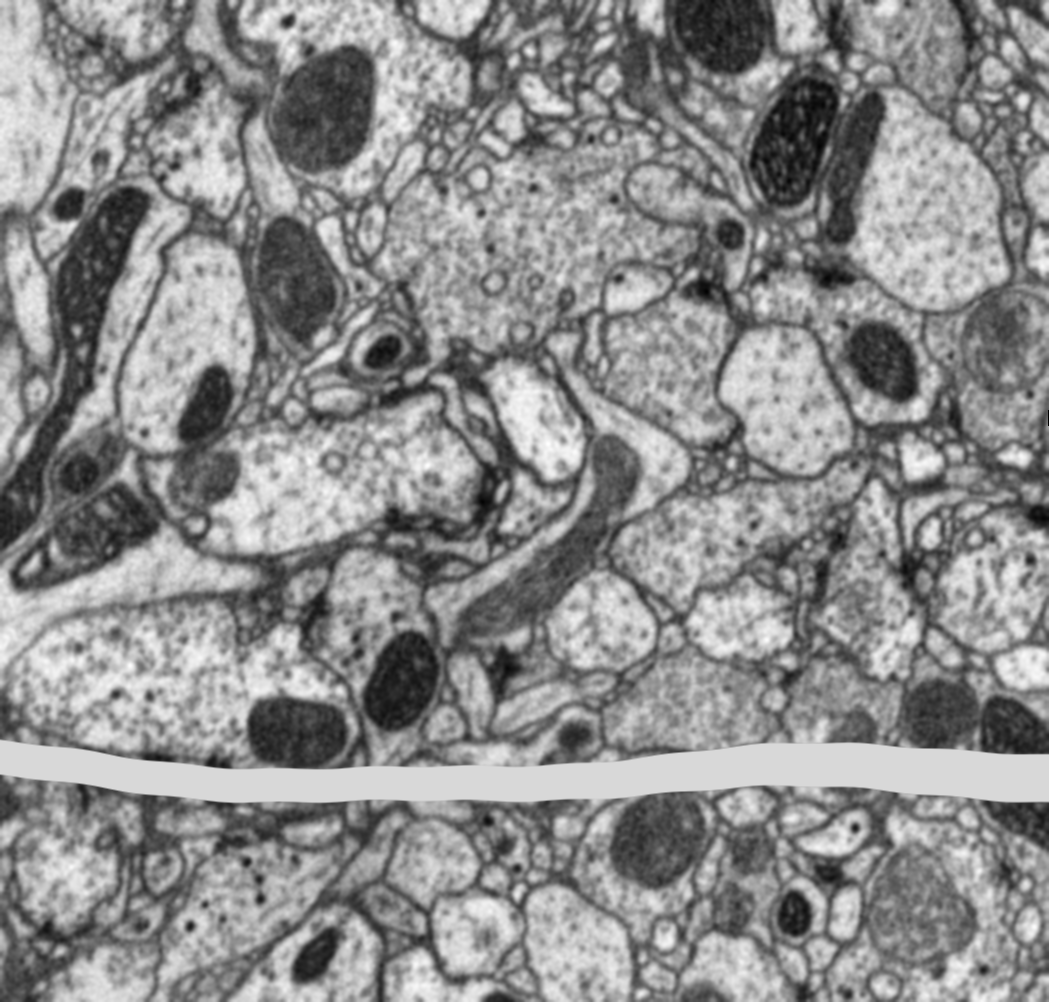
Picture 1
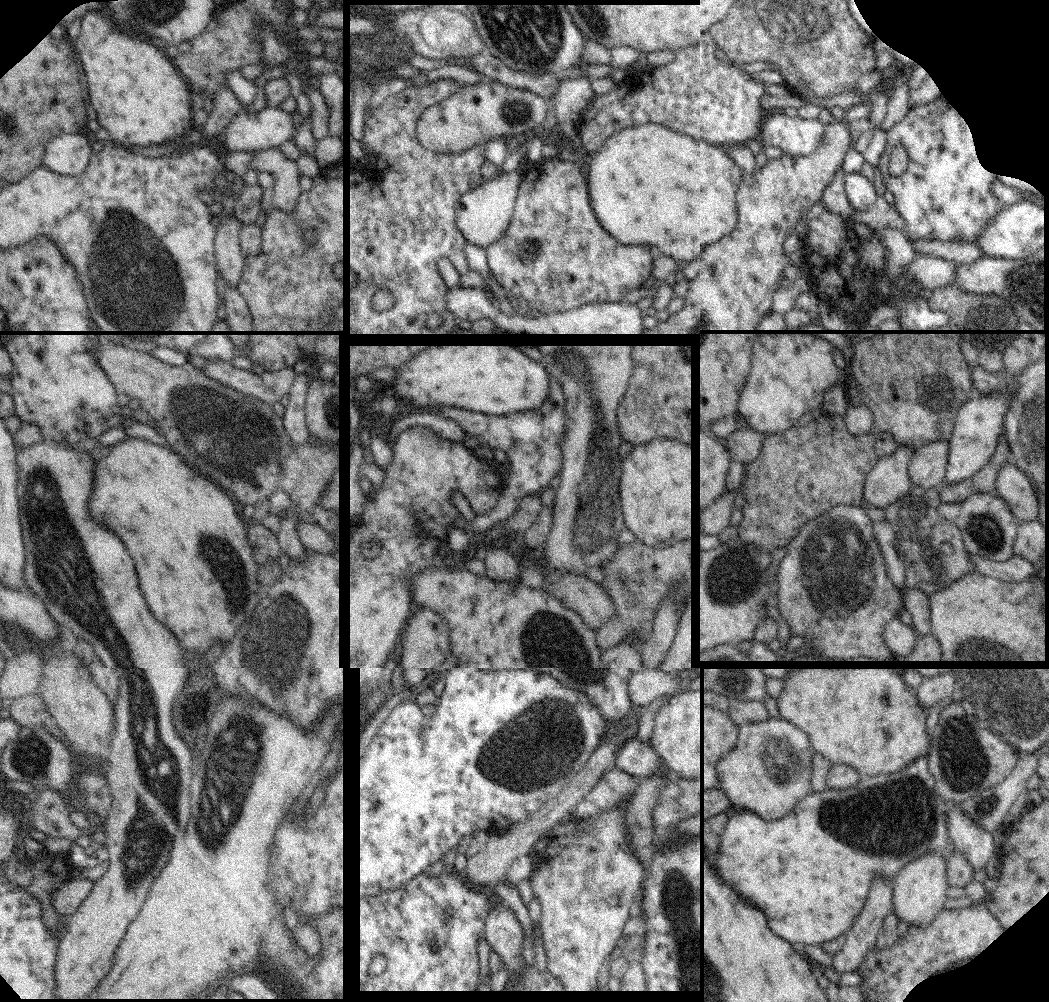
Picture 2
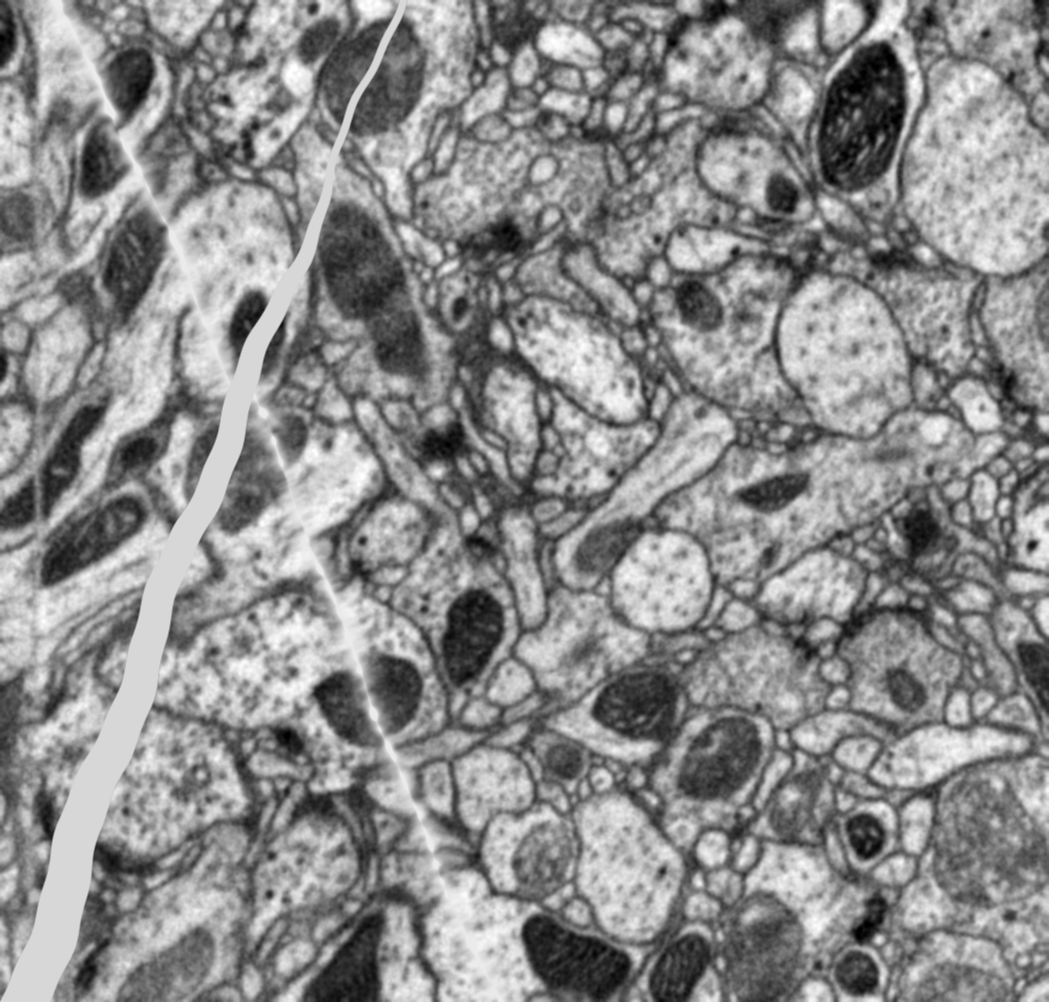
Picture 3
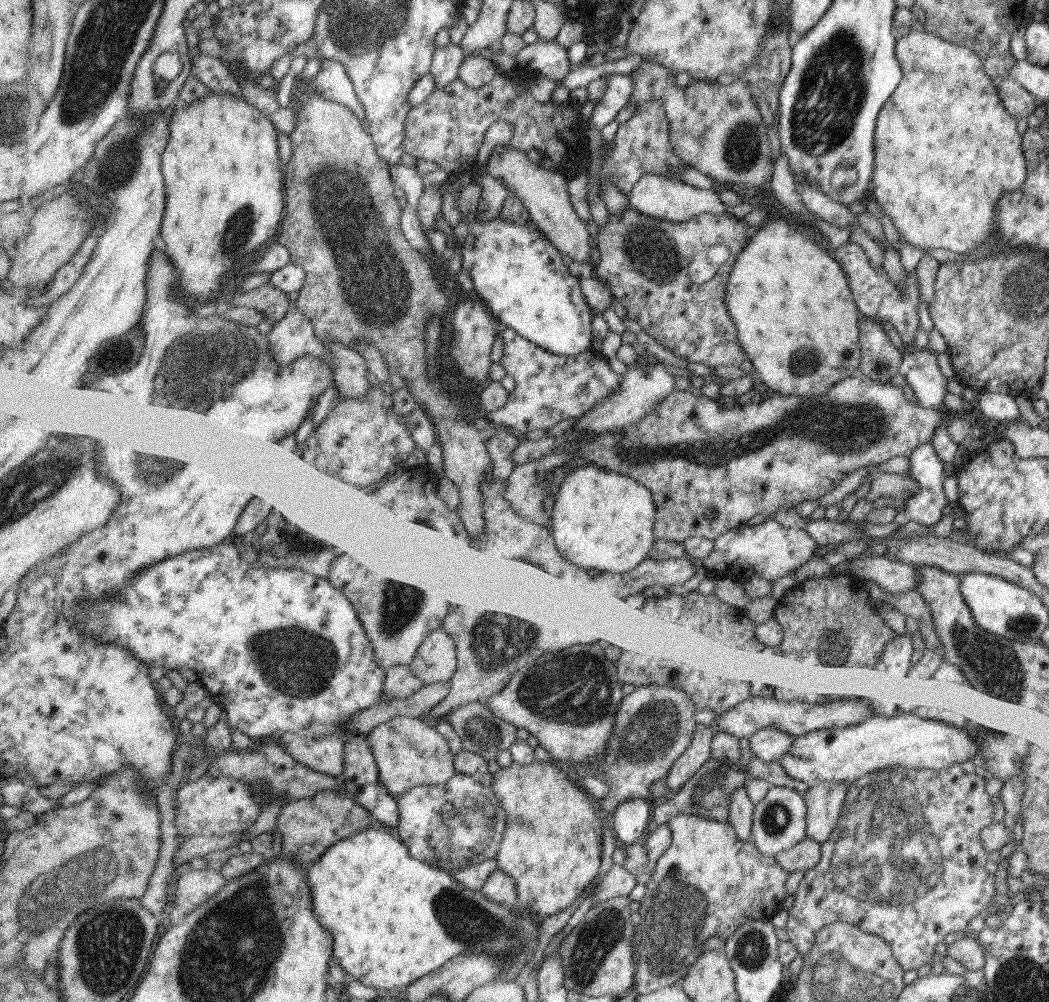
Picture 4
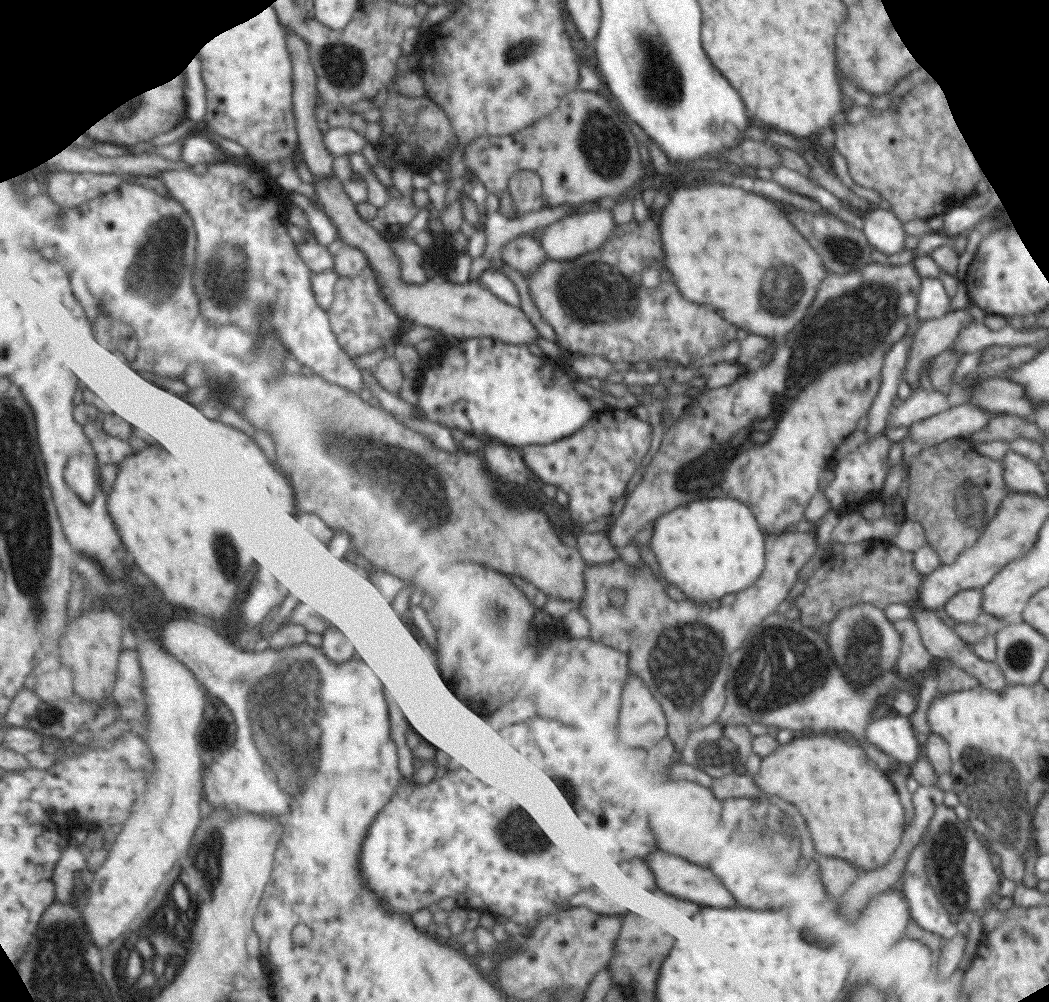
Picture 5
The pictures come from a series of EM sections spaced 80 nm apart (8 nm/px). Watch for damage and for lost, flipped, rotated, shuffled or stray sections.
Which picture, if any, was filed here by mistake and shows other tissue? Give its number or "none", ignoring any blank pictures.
none

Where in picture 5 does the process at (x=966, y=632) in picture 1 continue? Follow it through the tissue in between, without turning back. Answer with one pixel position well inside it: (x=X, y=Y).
(x=1019, y=269)

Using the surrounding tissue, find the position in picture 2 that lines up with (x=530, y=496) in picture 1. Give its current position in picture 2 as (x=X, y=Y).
(x=536, y=441)

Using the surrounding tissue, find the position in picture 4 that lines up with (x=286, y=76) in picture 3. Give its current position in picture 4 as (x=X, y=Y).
(x=286, y=1)

